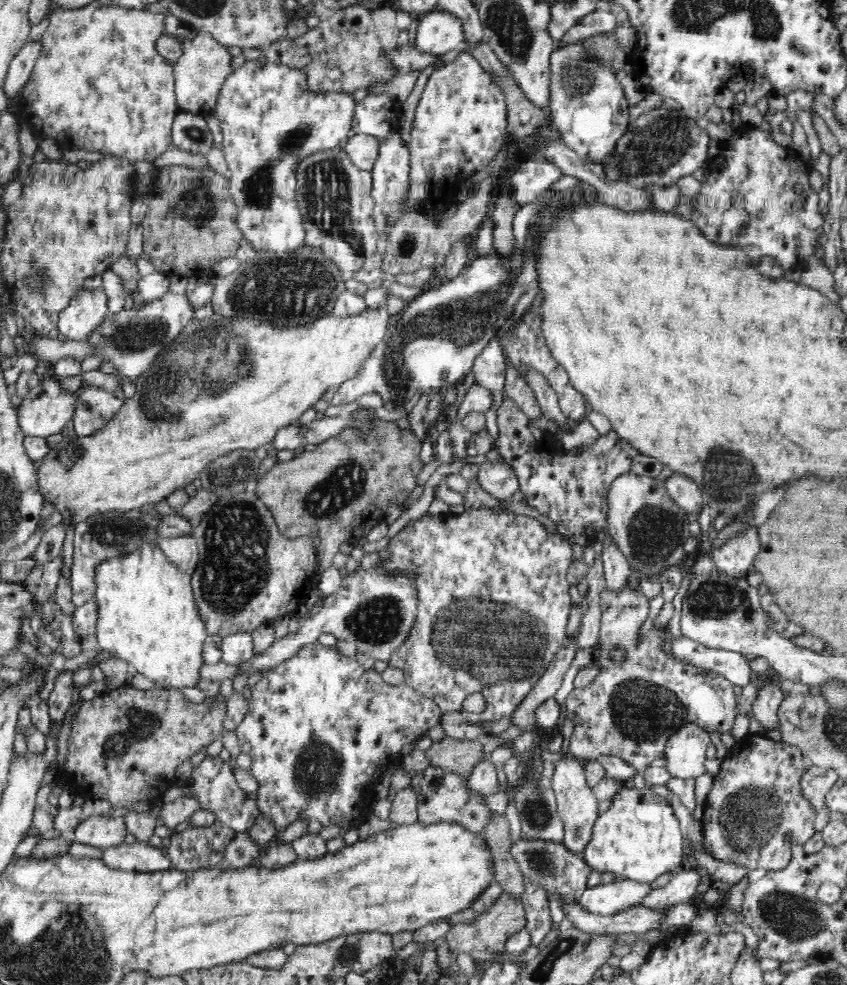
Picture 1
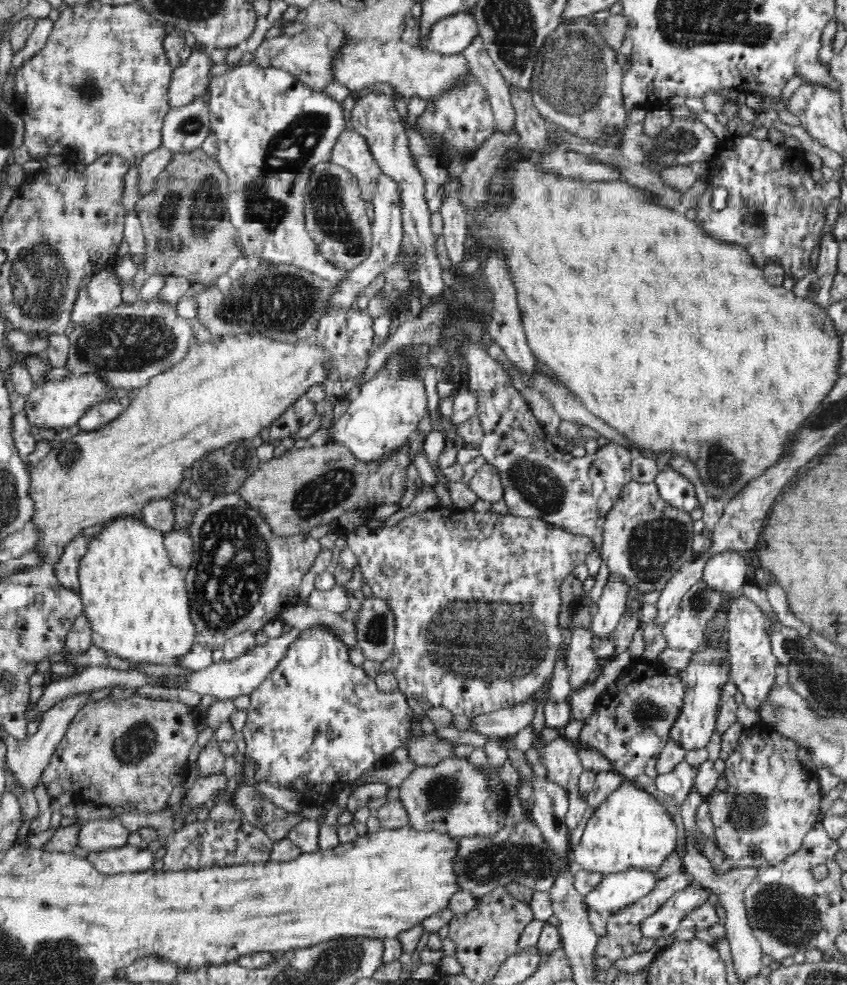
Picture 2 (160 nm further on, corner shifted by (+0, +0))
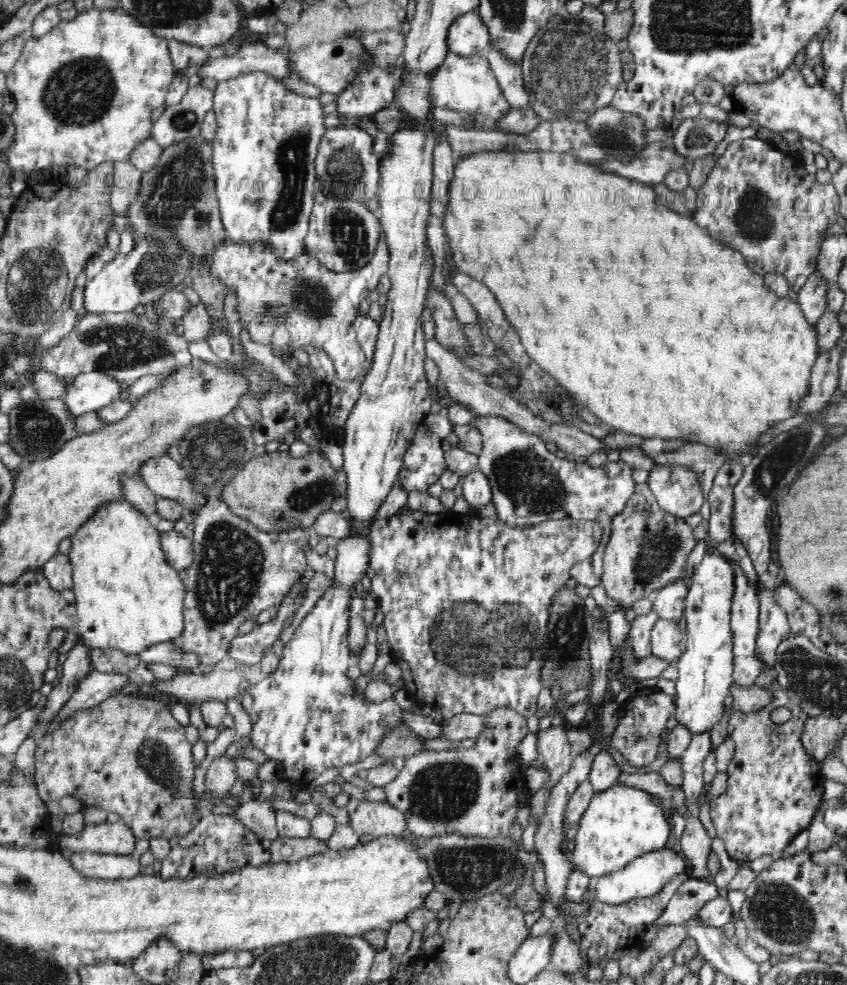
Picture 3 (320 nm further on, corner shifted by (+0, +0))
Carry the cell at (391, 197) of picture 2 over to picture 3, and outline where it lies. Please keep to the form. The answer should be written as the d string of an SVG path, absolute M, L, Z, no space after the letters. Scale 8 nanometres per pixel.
M382 230L379 232L373 257L358 270L341 273L328 269L320 260L308 254L300 256L296 261L286 262L276 258L269 248L261 243L233 241L226 238L216 246L212 273L221 276L227 284L227 293L231 287L236 289L241 322L250 333L253 342L271 348L281 348L282 352L290 353L310 343L328 353L341 381L352 381L363 372L365 363L365 354L354 332L353 322L359 314L360 302L378 287L382 276L388 273L390 262L388 256L390 256L390 251L386 243L386 233Z

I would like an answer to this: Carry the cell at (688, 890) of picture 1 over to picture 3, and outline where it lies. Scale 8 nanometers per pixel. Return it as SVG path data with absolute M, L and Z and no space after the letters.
M687 872L674 873L660 889L658 894L644 898L636 898L618 906L592 901L589 914L579 924L580 947L587 964L599 964L600 960L610 962L610 960L620 961L632 948L641 946L642 936L650 930L654 920L666 908L670 897L684 884L690 876Z

